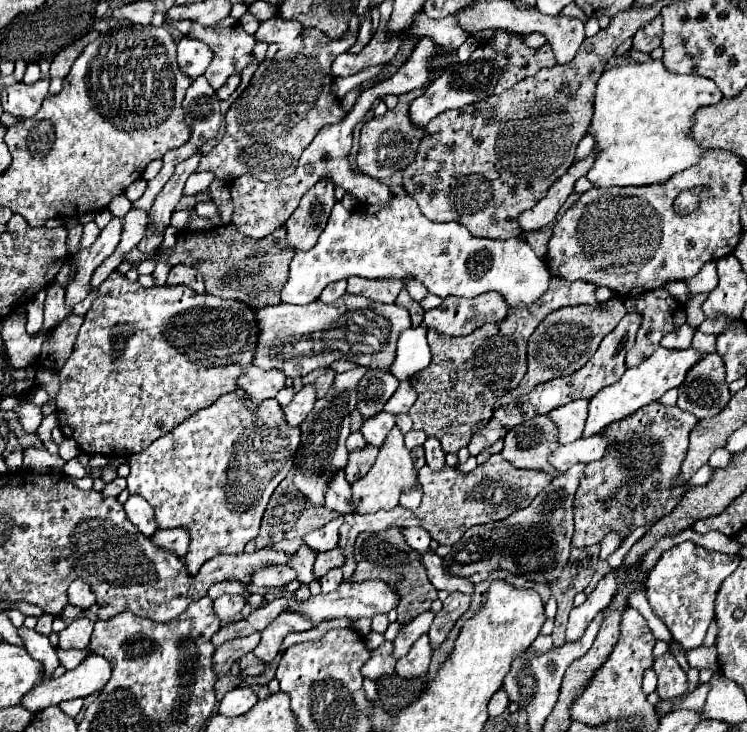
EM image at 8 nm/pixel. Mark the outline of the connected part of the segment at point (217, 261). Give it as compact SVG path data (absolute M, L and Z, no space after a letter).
M231 223L213 227L209 231L201 233L189 233L179 231L177 243L163 253L153 251L153 255L141 255L137 247L133 247L129 253L123 255L123 261L137 263L145 259L159 257L161 261L167 260L171 267L185 264L187 267L195 267L201 271L205 279L205 287L209 295L217 295L221 299L235 299L245 301L249 309L261 309L265 305L277 305L281 299L281 287L285 285L285 279L289 279L289 259L293 259L293 251L289 251L289 245L285 243L285 229L277 229L269 237L263 239L251 239L241 235Z

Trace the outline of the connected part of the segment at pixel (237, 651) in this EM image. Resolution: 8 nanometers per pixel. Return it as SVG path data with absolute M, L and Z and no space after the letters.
M253 633L249 637L239 637L239 639L233 639L221 647L215 649L215 655L213 655L213 669L217 671L217 679L225 677L231 669L231 665L235 661L239 661L243 655L247 655L249 651L253 651L259 643L259 633Z

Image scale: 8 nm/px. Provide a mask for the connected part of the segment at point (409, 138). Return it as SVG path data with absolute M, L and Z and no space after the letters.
M415 91L401 95L395 109L387 111L383 117L373 117L371 121L367 121L363 125L361 137L359 137L361 149L357 155L357 167L361 173L365 173L373 179L389 179L393 173L409 167L409 163L415 159L417 147L425 135L425 129L413 127L413 123L409 119L409 105L415 97L417 97Z

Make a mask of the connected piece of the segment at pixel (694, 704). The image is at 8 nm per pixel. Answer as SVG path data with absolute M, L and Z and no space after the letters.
M709 683L699 685L699 687L697 687L697 691L695 691L691 697L687 697L687 699L683 701L683 709L693 709L693 711L699 711L699 709L703 707L705 699L707 699L707 693L709 693Z

